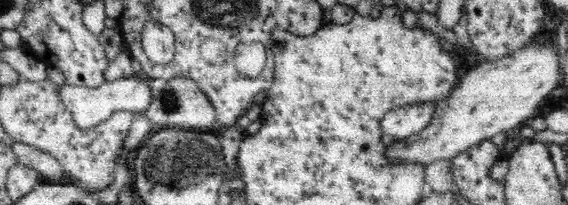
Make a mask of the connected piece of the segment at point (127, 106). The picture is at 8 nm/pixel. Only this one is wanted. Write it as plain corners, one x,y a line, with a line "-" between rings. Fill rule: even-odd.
134,76
115,81
104,81
99,87
90,88
87,86
74,86
63,84
58,91
61,101
73,114
73,122
81,129
98,126
116,111
128,111
132,113
141,112
151,105
151,88
141,80
141,76

